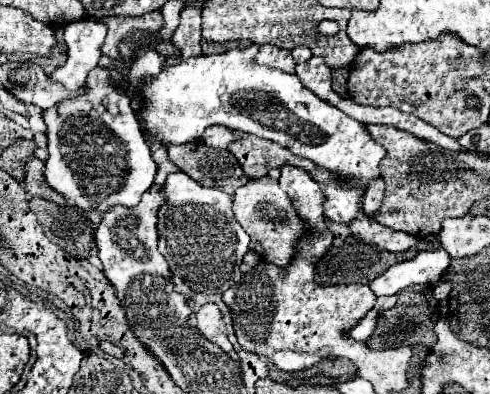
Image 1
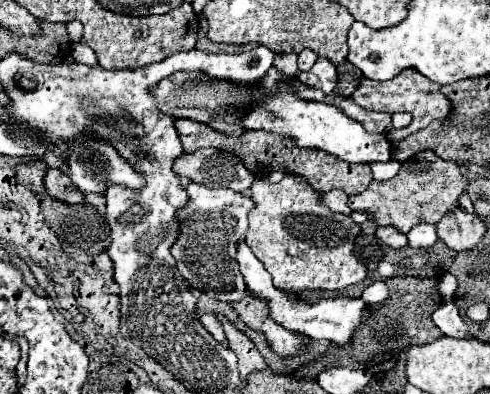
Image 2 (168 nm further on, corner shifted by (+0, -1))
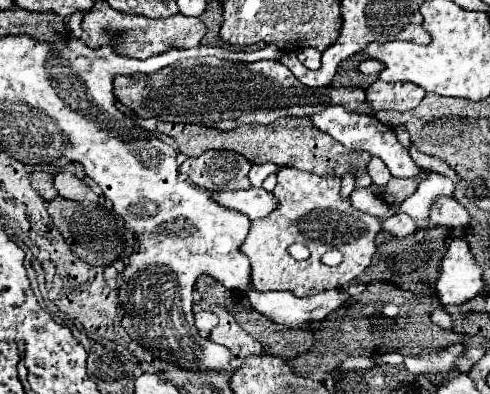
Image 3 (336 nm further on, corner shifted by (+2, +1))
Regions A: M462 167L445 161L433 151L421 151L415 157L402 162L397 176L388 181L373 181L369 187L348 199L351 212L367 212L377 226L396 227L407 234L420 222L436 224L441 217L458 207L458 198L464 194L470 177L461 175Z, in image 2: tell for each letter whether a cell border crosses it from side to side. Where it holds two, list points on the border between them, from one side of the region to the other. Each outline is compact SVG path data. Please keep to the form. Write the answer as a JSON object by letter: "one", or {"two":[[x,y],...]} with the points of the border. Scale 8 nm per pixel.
{"A":"one"}

